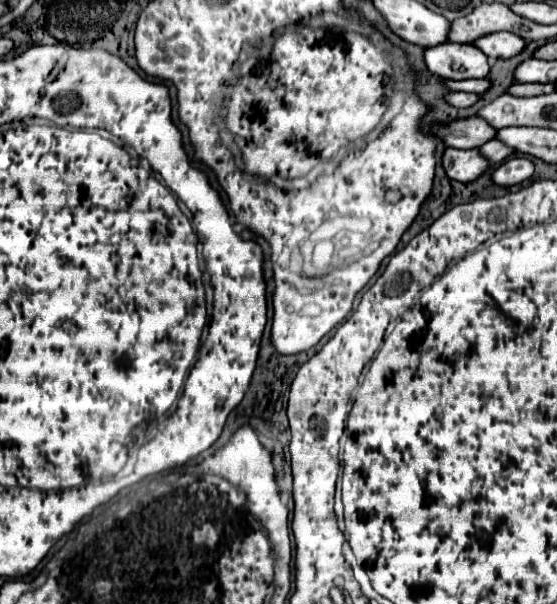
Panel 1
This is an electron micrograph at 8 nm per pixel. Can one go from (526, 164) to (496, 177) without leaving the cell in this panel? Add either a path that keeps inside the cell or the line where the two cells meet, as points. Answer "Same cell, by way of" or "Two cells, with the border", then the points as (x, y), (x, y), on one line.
Same cell, by way of (520, 173)

